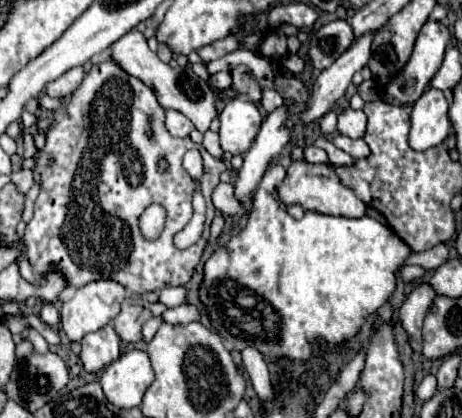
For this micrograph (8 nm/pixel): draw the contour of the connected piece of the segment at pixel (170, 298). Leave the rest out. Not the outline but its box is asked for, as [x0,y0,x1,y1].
[159,286,187,308]

